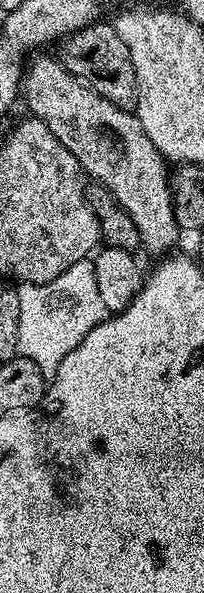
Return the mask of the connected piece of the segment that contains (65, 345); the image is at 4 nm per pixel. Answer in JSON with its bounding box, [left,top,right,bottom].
[17,258,108,377]

